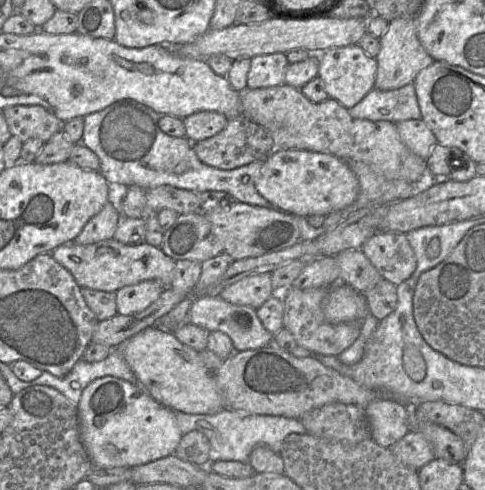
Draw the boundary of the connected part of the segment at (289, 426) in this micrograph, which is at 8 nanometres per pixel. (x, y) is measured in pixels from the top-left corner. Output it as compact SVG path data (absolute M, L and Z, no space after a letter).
M226 408L214 414L187 414L178 410L173 410L173 413L182 435L197 430L207 436L210 442L210 462L248 462L251 451L257 445L265 445L280 454L282 442L286 436L292 433L307 433L299 419L283 416L259 415Z

